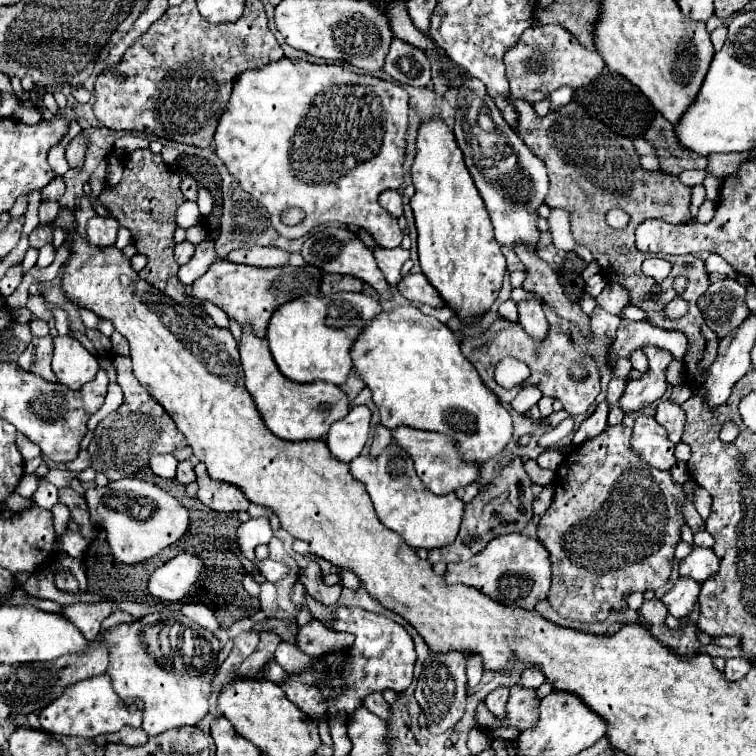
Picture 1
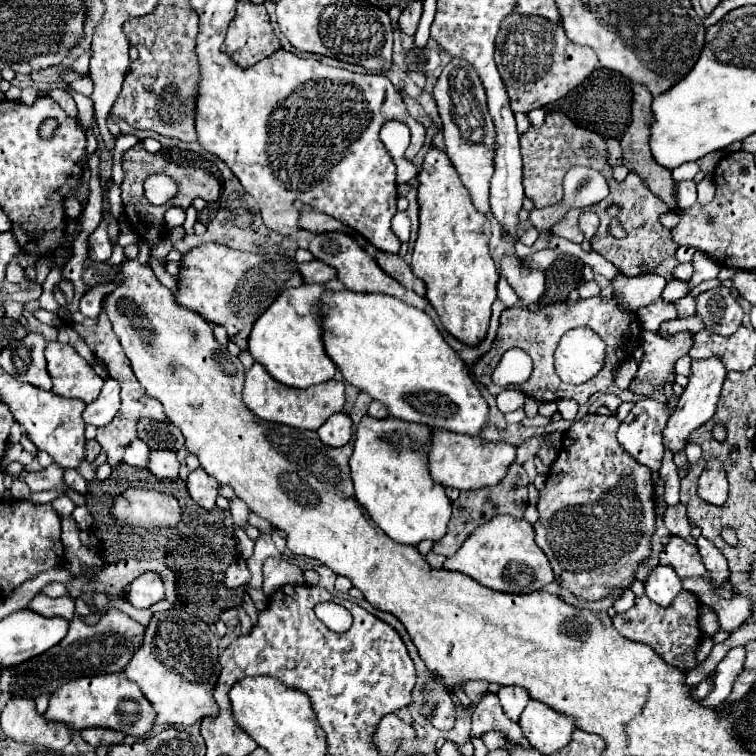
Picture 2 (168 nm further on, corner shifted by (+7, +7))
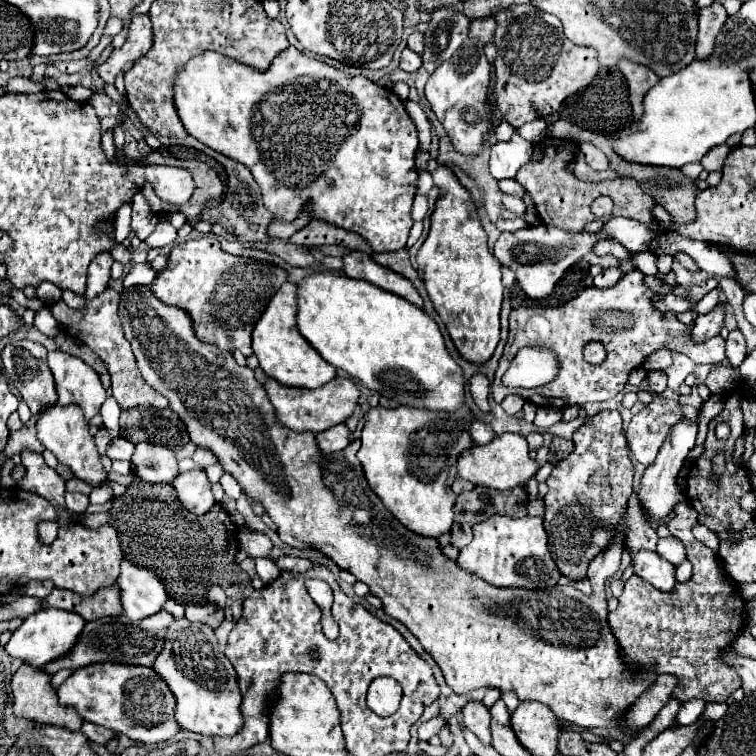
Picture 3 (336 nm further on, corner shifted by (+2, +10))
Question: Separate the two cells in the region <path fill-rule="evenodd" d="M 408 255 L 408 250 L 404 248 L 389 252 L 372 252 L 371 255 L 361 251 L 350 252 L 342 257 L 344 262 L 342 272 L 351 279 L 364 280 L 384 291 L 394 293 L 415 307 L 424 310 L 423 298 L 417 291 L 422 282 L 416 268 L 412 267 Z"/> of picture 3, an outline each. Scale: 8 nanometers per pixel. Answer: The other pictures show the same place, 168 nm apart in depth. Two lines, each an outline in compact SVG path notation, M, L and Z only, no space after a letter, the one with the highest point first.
M402 248L389 252L372 252L371 259L376 261L378 265L403 275L405 279L411 281L415 288L418 288L422 282L416 268L412 267L408 255L408 250Z
M354 251L342 257L344 262L343 271L351 279L364 280L375 287L394 293L415 307L424 310L423 298L417 291L417 288L407 280L403 275L394 273L376 261L371 259L371 255L361 251Z

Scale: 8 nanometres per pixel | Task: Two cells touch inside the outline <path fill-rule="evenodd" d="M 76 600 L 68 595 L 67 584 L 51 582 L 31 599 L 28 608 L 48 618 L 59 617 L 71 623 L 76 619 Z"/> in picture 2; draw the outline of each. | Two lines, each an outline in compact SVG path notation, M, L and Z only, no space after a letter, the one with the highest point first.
M51 582L42 589L42 592L51 598L60 598L60 596L68 595L67 584L61 582Z
M41 591L31 599L28 608L37 612L37 614L41 614L41 616L46 616L48 618L59 617L71 623L71 621L77 617L75 603L76 600L72 598L71 595L51 598Z

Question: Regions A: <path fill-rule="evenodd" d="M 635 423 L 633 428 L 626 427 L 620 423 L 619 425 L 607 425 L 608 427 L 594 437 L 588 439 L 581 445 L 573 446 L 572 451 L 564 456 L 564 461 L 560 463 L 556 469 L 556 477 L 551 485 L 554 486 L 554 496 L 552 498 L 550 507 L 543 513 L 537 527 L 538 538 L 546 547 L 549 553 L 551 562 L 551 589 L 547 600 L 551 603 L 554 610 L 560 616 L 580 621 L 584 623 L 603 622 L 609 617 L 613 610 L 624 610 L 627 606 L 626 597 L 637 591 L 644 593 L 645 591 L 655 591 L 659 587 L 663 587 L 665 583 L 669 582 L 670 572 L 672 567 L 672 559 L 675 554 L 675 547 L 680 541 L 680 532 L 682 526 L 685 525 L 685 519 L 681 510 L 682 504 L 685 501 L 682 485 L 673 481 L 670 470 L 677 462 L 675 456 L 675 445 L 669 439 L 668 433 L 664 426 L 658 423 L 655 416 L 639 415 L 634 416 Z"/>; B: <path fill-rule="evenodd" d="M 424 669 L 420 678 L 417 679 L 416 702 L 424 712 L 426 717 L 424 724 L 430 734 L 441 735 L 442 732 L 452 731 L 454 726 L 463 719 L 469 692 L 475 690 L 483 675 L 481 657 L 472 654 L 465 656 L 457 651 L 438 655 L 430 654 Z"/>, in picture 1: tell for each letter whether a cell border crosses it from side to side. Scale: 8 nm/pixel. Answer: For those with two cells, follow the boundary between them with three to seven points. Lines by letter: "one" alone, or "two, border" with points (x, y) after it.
A: two, border (633, 428), (629, 438), (631, 450), (649, 465), (661, 470), (669, 470)
B: two, border (465, 656), (466, 688), (469, 691)

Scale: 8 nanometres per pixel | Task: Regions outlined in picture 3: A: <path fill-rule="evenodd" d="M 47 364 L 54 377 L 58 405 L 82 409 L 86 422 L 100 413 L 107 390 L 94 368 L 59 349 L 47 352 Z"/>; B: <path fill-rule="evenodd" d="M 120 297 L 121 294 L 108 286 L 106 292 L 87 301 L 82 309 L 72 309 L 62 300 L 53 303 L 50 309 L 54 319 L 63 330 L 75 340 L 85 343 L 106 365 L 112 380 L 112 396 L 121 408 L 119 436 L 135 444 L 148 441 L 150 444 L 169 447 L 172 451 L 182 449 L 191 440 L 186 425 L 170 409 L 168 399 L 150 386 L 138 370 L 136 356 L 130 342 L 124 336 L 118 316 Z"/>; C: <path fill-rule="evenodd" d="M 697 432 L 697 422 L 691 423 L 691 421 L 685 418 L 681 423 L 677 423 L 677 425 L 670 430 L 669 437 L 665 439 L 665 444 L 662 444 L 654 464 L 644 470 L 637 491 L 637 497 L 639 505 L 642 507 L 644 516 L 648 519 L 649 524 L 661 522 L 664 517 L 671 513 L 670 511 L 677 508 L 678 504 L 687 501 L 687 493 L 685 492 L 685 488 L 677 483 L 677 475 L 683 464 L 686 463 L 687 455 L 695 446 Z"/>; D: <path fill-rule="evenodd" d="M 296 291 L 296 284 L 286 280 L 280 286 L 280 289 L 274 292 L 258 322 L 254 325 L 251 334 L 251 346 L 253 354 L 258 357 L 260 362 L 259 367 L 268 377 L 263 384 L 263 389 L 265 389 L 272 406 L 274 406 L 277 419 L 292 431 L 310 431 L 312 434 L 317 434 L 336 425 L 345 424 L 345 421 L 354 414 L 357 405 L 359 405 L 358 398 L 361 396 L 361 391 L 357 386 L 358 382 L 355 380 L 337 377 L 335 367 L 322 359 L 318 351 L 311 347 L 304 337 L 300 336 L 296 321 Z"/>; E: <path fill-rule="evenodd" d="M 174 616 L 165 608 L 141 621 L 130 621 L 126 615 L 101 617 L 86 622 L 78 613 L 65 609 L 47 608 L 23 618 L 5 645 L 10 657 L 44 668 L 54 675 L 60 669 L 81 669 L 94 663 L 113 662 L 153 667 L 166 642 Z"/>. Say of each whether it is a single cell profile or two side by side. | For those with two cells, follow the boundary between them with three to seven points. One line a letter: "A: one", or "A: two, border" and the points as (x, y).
A: one
B: two, border (169, 406), (157, 408), (148, 404), (140, 404), (121, 409)
C: one
D: two, border (336, 377), (334, 376), (315, 388), (288, 386), (278, 380), (268, 378)
E: two, border (87, 622), (69, 651), (64, 656), (56, 658), (42, 667)

